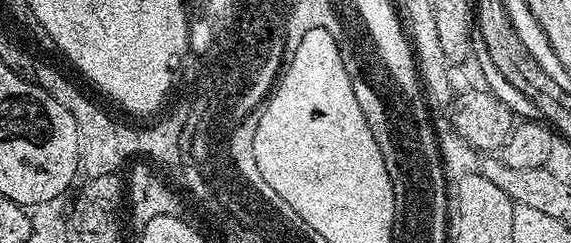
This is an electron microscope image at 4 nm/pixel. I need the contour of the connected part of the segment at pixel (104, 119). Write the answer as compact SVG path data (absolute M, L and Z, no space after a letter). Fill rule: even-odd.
M58 73L51 75L54 76L41 76L38 83L42 89L48 91L53 98L61 103L61 106L72 115L72 119L76 122L81 155L79 166L83 174L117 174L121 170L120 167L132 155L138 155L134 157L145 157L154 148L154 139L147 137L142 127L135 127L134 129L114 121L106 112L98 111L97 105L74 82L61 79L58 76L61 74Z

